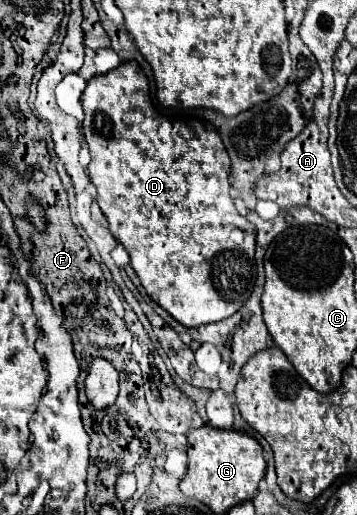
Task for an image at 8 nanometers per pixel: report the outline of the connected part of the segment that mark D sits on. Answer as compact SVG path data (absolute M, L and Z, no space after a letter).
M135 60L121 62L119 68L107 72L107 74L101 74L101 76L93 76L87 82L87 88L81 96L81 106L83 106L83 112L85 112L81 132L83 132L83 138L85 138L85 142L89 146L89 154L91 154L91 162L87 166L87 172L89 172L89 180L97 188L97 204L99 204L101 212L105 214L105 218L109 222L111 234L129 252L131 266L133 266L135 274L139 276L141 286L145 288L147 296L153 302L157 302L163 310L167 310L179 324L189 326L189 328L219 322L219 320L225 320L225 318L233 316L249 300L249 296L253 292L253 286L255 286L255 278L257 278L257 272L255 272L255 236L257 236L257 230L247 218L243 218L237 212L237 208L235 208L235 204L229 196L229 180L227 180L229 156L227 156L227 150L221 142L221 136L217 134L213 124L207 122L207 120L199 120L195 116L185 116L183 122L181 122L181 120L171 120L171 118L159 114L155 110L153 102L151 102L149 80L141 72L141 68Z

